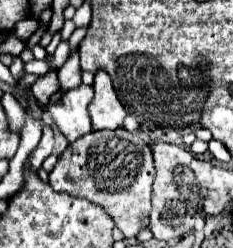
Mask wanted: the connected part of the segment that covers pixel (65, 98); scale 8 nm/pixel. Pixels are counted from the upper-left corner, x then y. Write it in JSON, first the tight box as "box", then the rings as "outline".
{"box":[44,84,94,142],"outline":[[[80,84],[78,88],[64,92],[62,98],[52,106],[44,106],[44,110],[52,114],[60,132],[68,138],[68,142],[74,142],[80,136],[92,132],[88,116],[88,104],[92,102],[92,96],[94,96],[92,86]]]}

